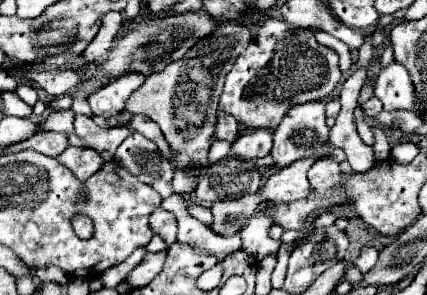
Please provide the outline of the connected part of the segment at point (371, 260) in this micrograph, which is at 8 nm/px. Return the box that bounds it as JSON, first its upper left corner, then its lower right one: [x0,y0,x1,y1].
[354,248,378,274]

